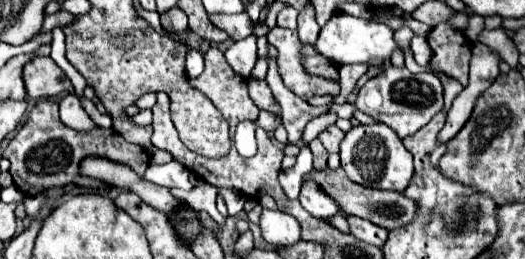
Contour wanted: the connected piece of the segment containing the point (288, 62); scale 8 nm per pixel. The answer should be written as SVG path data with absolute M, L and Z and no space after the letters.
M275 26L269 34L267 40L277 48L277 68L279 76L283 78L283 84L295 92L299 98L309 100L315 94L333 94L337 96L339 82L313 76L301 66L301 56L303 56L303 44L297 38L295 30Z

